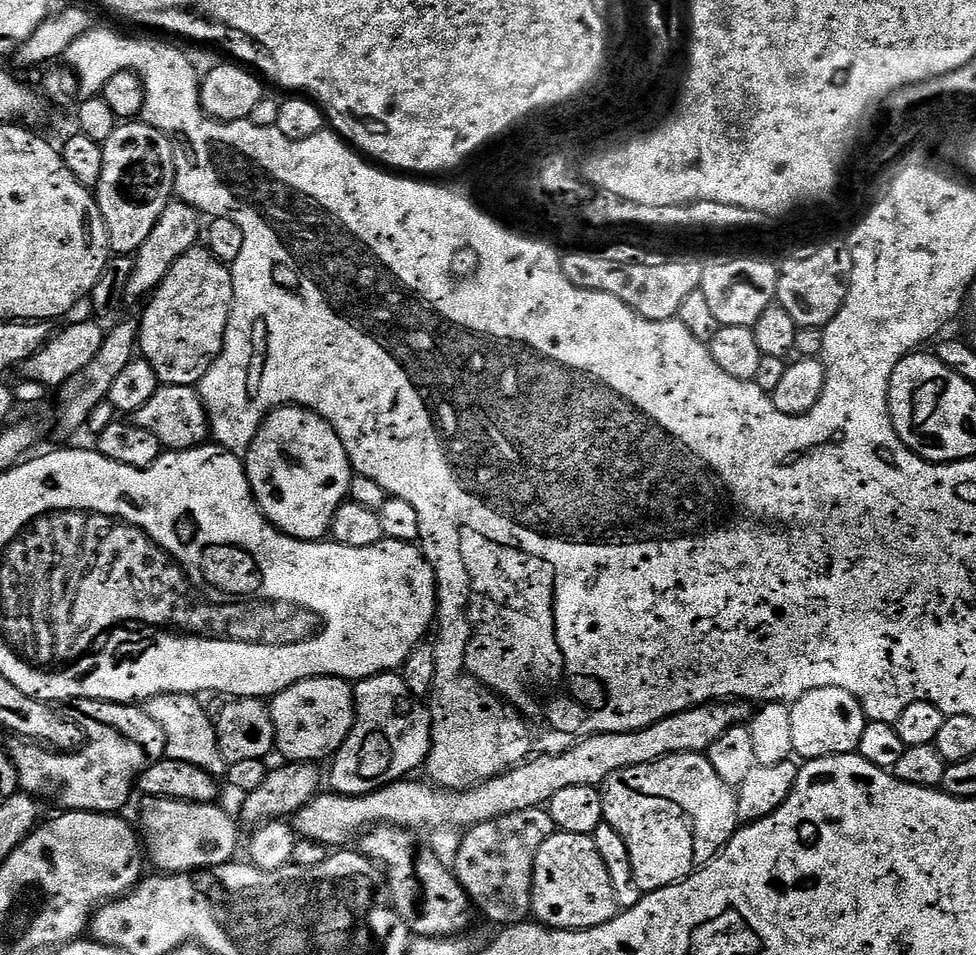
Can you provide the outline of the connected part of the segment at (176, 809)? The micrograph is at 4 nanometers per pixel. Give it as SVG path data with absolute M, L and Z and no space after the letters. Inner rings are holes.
M147 797L140 812L139 829L142 831L143 845L148 849L149 861L159 867L163 873L169 872L193 872L201 868L212 868L218 865L229 863L238 844L239 825L232 817L218 804L194 804L186 803L184 800L162 799L160 797Z

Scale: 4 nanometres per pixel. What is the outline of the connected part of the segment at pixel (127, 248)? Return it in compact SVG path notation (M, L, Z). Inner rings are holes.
M120 122L117 123L114 134L110 134L110 138L104 144L104 153L102 154L102 178L98 182L98 186L94 190L96 205L100 207L102 218L106 222L106 230L108 231L108 247L116 254L134 254L142 246L142 242L146 242L146 238L150 238L150 230L154 230L154 226L158 222L158 218L162 218L162 214L166 210L166 206L171 204L174 199L174 189L176 186L176 153L174 151L173 141L166 134L162 134L158 130L154 130L154 126L143 122Z

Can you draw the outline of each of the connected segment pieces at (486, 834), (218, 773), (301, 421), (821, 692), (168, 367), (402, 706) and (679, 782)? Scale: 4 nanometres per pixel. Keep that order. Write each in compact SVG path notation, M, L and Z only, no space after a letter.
M547 807L514 810L502 818L476 824L460 837L454 871L473 905L499 926L523 924L532 916L532 875L538 850L557 832Z
M170 694L156 696L147 701L146 710L158 726L162 726L162 734L166 738L167 759L178 762L190 762L190 766L198 766L213 778L220 778L227 773L228 763L219 749L218 734L213 717L209 715L205 705L199 704L192 694Z
M295 406L277 408L268 414L256 432L244 460L244 469L248 472L252 496L267 520L290 538L317 542L323 541L331 533L334 514L338 506L349 499L348 491L354 475L352 464L342 446L342 438L338 438L338 434L318 413Z
M826 686L802 694L802 698L792 701L790 707L794 753L801 761L817 760L823 756L850 756L859 749L862 730L866 730L869 719L854 694Z
M207 247L192 248L170 266L166 278L144 306L144 316L139 317L139 355L154 366L161 385L199 385L224 349L224 335L232 313L231 267L214 258Z
M399 671L383 672L365 680L355 681L356 721L335 756L331 757L332 769L326 772L326 784L337 793L345 796L365 796L378 789L394 784L398 780L411 777L415 768L425 767L428 755L432 749L432 713L424 708L421 701L406 686L403 675Z
M679 752L649 764L630 766L626 770L618 770L614 774L610 774L610 778L604 780L602 795L604 798L604 823L614 826L614 830L618 830L618 834L622 834L622 839L626 842L626 850L630 850L630 866L634 866L634 878L632 880L638 882L640 891L644 894L657 892L659 888L665 888L671 884L679 884L680 881L692 875L696 869L703 868L709 860L716 857L717 852L735 834L740 820L740 815L736 809L736 792L726 782L722 782L722 778L718 778L714 766L710 766L707 755L703 752Z

